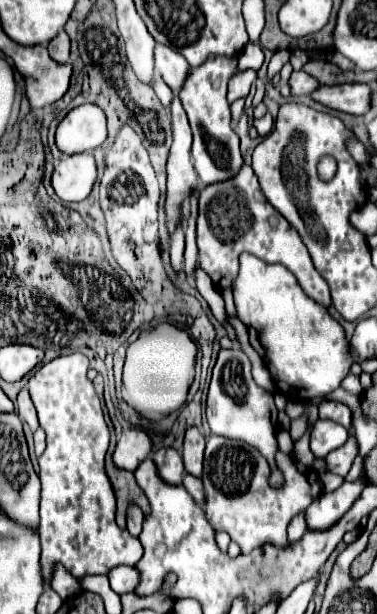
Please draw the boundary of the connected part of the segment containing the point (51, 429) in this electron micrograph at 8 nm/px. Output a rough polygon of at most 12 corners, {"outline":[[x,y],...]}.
{"outline":[[69,354],[29,378],[39,458],[41,576],[135,566],[115,522],[109,428]]}

